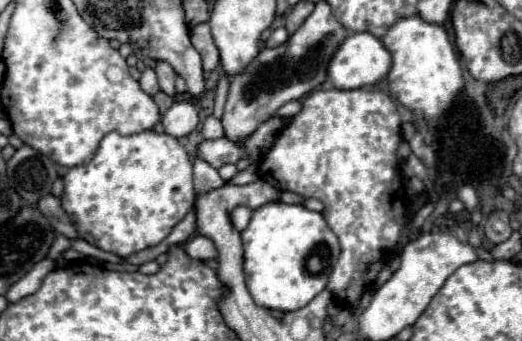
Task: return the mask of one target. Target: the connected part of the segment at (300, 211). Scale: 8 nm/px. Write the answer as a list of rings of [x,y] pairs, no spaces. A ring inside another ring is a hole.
[[[271,202],[253,212],[249,226],[241,232],[243,238],[243,272],[247,278],[247,288],[253,300],[267,310],[293,312],[309,304],[325,286],[331,276],[333,264],[339,258],[339,240],[327,226],[319,212],[311,212],[299,204]]]

